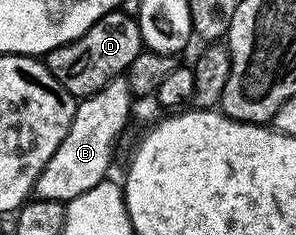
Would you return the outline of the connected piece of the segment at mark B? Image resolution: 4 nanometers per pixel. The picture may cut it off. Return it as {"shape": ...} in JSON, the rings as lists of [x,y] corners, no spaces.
{"shape":[[[124,75],[115,77],[94,95],[83,98],[74,111],[66,139],[58,143],[58,151],[50,155],[50,163],[46,163],[46,167],[42,167],[42,175],[38,175],[35,196],[67,203],[70,199],[78,199],[78,195],[85,191],[90,191],[90,187],[98,187],[98,183],[109,176],[112,152],[116,149],[120,132],[128,125],[132,104],[132,89]]]}

